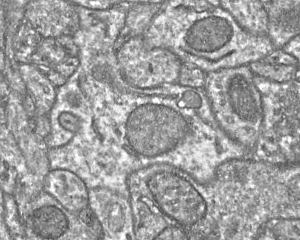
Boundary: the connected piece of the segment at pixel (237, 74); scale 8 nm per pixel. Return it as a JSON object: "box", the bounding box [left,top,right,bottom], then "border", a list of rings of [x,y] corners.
{"box":[204,65,263,151],"border":[[[248,65],[206,73],[204,91],[221,128],[235,141],[253,151],[263,121],[261,95],[253,82],[254,74]]]}

